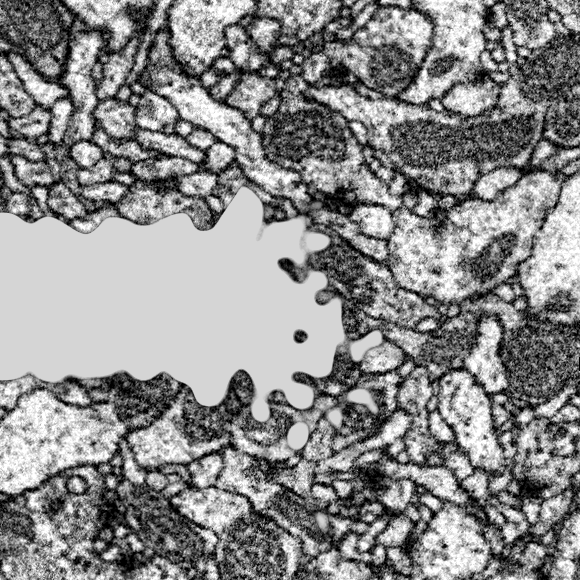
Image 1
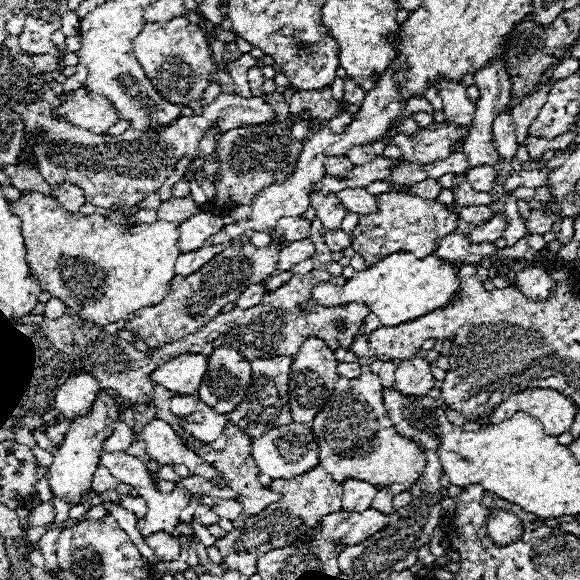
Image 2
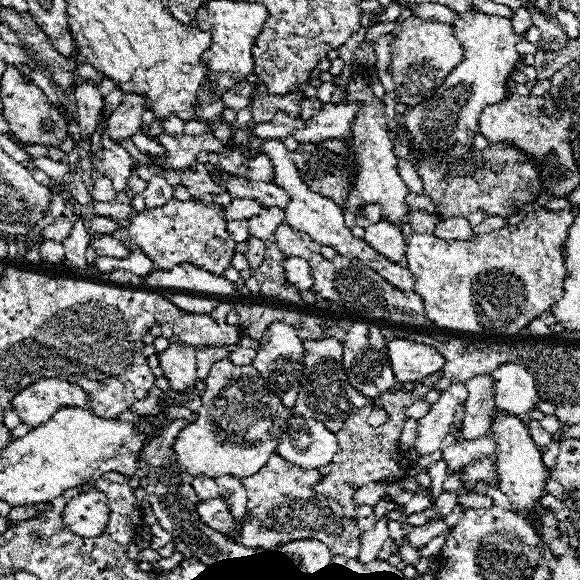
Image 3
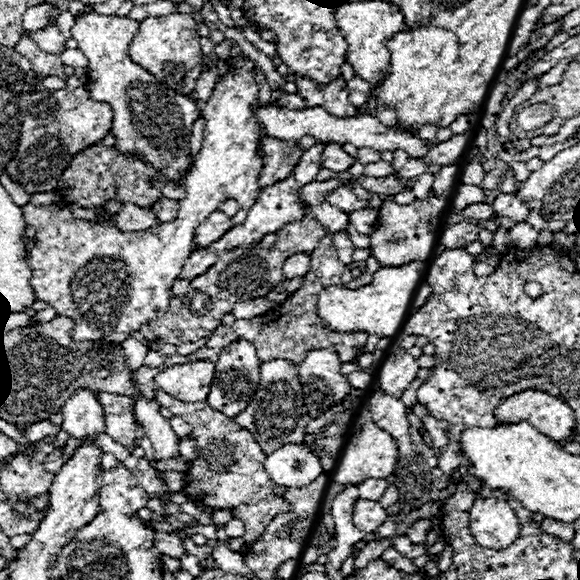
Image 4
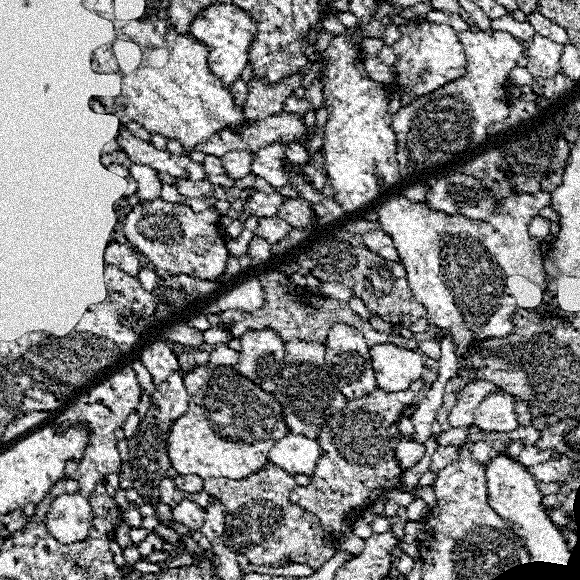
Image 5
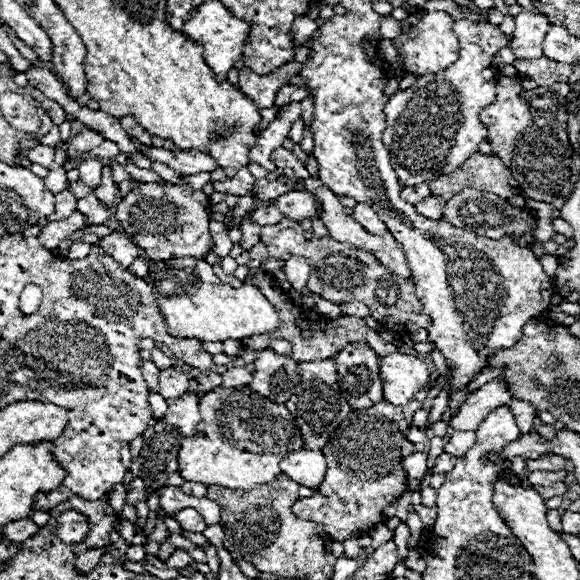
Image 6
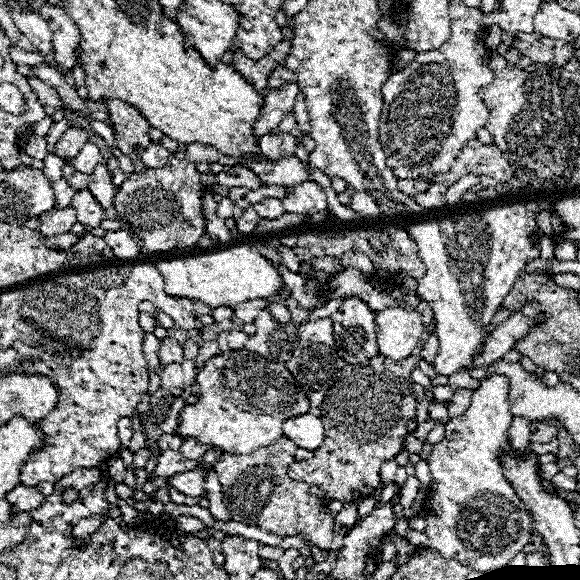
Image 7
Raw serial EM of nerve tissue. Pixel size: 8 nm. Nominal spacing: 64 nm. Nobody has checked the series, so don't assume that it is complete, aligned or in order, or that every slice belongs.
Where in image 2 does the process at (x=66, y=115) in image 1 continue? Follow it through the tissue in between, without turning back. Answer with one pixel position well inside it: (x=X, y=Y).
(x=504, y=134)

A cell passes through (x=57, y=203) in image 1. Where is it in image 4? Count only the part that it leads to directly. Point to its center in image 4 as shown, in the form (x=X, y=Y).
(x=459, y=234)

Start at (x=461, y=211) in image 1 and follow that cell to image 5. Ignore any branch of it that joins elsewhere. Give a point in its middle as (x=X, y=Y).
(x=469, y=275)

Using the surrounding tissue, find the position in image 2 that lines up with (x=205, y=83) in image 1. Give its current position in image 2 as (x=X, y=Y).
(x=361, y=102)

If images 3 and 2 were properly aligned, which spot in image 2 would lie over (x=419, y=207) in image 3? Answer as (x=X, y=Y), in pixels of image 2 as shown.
(x=170, y=195)

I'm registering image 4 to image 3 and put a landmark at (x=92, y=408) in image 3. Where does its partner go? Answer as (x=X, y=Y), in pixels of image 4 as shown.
(x=489, y=417)

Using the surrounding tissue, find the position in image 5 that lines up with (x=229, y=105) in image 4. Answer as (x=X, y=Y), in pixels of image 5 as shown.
(x=362, y=113)

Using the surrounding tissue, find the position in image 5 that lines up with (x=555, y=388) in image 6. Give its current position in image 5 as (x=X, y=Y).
(x=551, y=383)

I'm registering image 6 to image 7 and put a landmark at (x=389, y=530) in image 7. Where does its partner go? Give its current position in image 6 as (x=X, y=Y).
(x=389, y=570)

